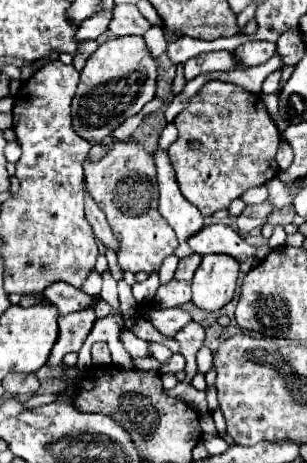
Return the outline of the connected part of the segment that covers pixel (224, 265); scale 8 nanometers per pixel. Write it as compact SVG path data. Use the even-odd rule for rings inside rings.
M208 254L194 274L192 302L206 312L216 312L234 298L236 282L238 262L224 254Z

